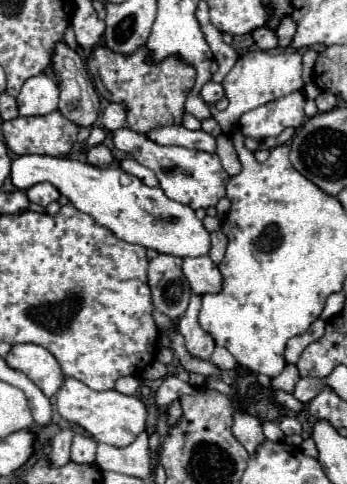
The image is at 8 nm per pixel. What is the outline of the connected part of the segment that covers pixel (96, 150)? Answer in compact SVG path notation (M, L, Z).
M99 144L99 146L93 146L87 152L87 160L89 160L89 164L103 168L103 166L113 164L113 154L111 154L111 150L105 144Z

